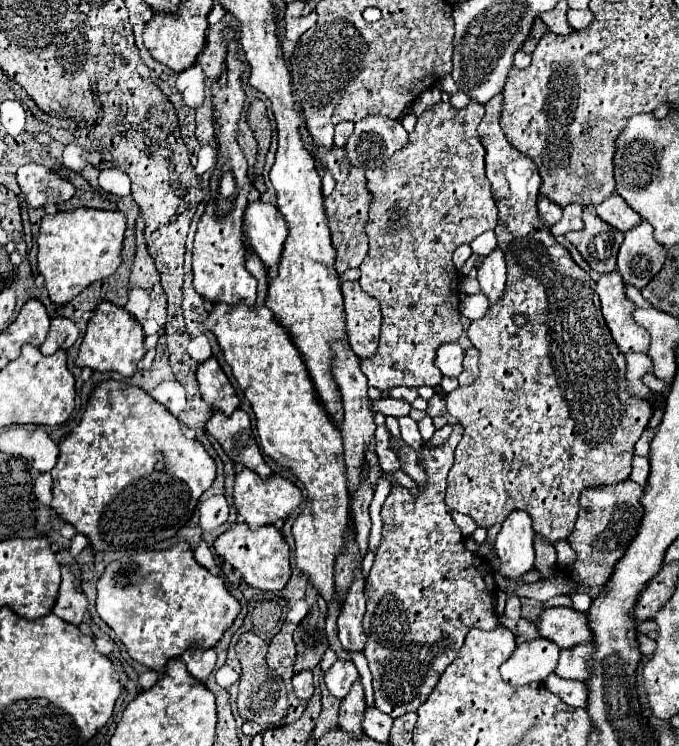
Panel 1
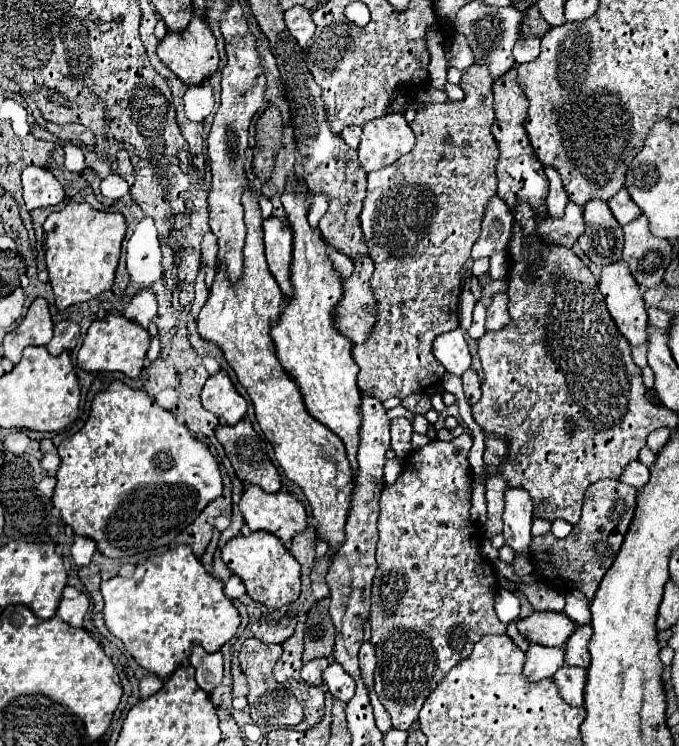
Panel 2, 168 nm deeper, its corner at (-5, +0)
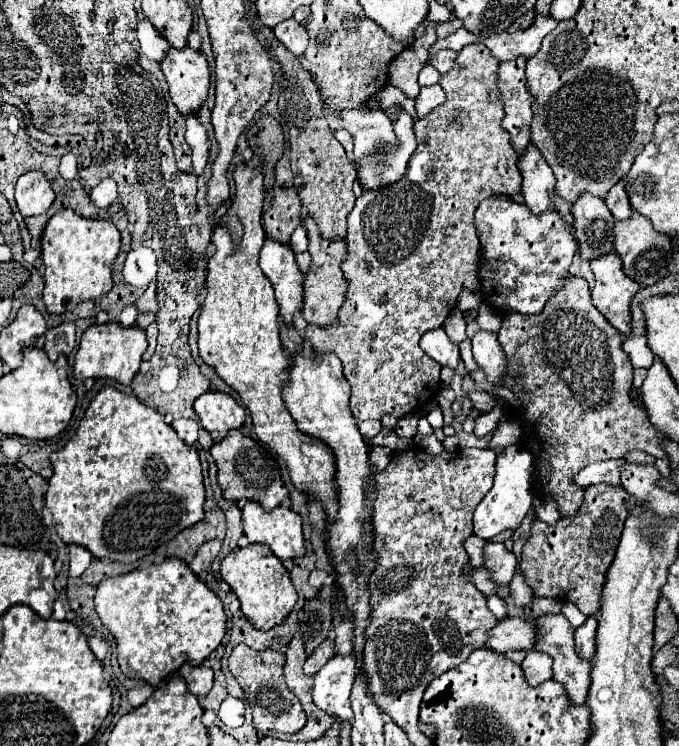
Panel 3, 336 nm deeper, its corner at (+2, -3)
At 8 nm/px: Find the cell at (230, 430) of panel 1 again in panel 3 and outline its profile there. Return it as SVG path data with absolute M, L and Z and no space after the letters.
M229 431L223 441L211 447L211 455L217 463L217 483L221 487L223 499L257 501L265 511L271 511L289 497L289 489L283 485L279 469L273 469L263 447L257 441L241 435L241 431Z

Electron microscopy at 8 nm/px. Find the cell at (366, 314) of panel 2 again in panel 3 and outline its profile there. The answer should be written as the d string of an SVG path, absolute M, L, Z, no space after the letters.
M305 215L301 219L301 223L307 229L307 239L309 239L309 253L311 253L311 267L305 275L305 307L303 307L303 317L307 323L315 323L315 325L329 325L337 321L337 311L345 299L345 279L343 279L343 271L341 271L341 259L347 251L347 245L343 239L331 241L321 237L321 231L317 227L317 223Z

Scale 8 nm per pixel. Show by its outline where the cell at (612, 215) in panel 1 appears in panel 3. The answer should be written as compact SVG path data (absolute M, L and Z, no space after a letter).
M623 181L615 183L615 185L609 189L609 193L605 195L605 203L607 203L609 211L613 213L613 217L615 217L617 221L629 219L629 215L631 215L631 205L629 205L629 197L627 197L627 193L625 193Z

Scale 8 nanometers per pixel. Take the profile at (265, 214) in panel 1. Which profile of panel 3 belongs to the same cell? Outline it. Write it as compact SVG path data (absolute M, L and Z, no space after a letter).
M267 239L259 265L273 283L283 323L293 325L293 315L303 309L303 273L295 263L295 253L289 245Z

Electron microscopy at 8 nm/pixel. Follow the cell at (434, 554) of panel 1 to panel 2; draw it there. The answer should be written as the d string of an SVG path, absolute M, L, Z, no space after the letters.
M462 434L458 438L452 438L450 442L442 442L442 440L432 440L428 442L424 448L414 450L404 464L408 464L404 468L404 472L400 474L400 478L394 484L384 486L382 498L380 498L380 516L378 516L378 532L380 532L380 540L378 540L378 548L376 548L376 560L378 560L378 570L374 576L374 584L372 584L372 608L370 608L370 626L372 626L372 646L376 648L376 670L374 670L374 690L382 702L382 706L388 710L390 718L392 718L392 726L398 730L406 730L410 728L412 722L418 720L418 712L424 704L424 700L428 698L428 694L442 682L442 678L450 672L450 668L454 668L460 660L464 660L474 644L486 636L486 634L504 634L506 626L498 620L496 612L494 612L494 596L496 596L496 568L492 568L492 564L488 560L482 558L480 554L480 530L478 526L470 520L470 496L468 496L468 450L472 446L472 436L470 434Z

